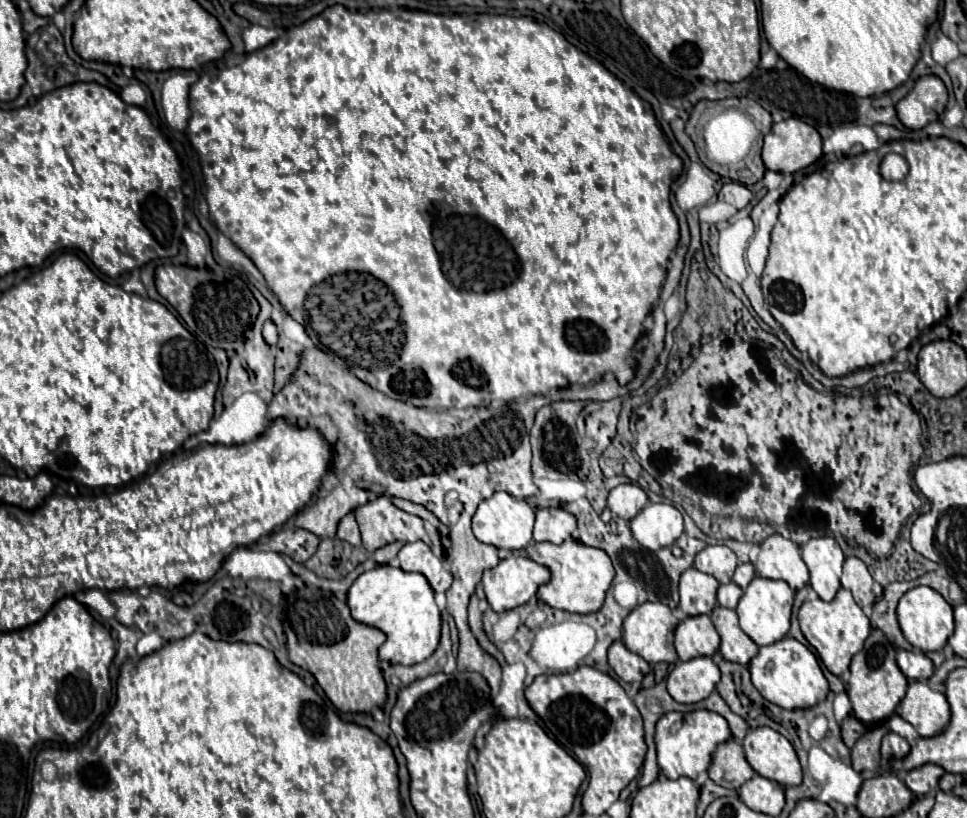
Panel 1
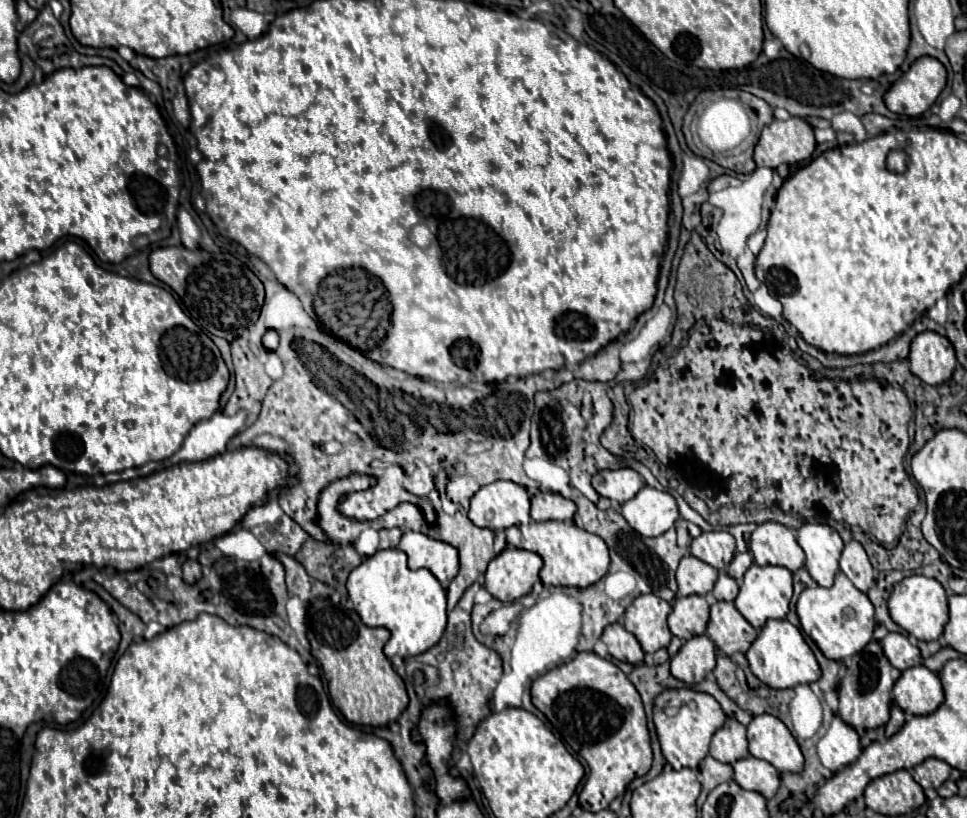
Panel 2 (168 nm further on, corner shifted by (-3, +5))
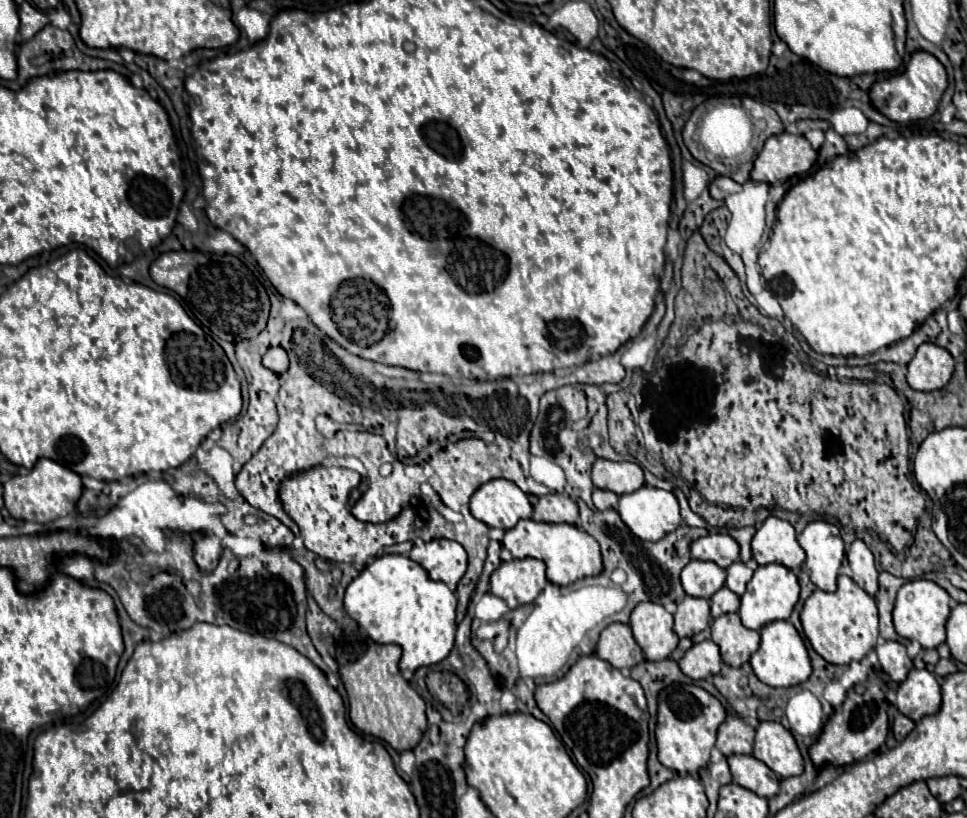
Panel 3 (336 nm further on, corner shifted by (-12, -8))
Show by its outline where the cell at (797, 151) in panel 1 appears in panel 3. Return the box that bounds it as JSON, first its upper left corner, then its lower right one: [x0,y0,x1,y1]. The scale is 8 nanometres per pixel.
[750,133,816,183]

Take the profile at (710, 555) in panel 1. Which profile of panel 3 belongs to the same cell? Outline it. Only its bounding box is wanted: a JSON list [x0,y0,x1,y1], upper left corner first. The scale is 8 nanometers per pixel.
[690,533,740,569]

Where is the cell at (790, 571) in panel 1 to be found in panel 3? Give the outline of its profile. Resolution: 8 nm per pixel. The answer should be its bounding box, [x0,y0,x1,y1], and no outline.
[752,517,804,569]

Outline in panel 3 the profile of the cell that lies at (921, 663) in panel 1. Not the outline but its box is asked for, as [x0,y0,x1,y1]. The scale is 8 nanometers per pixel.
[876,641,914,683]

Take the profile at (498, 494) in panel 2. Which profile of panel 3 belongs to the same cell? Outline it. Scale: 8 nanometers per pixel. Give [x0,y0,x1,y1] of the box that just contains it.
[470,479,532,529]

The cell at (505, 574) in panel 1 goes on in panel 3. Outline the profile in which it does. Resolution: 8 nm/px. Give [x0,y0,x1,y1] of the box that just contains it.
[490,559,546,609]

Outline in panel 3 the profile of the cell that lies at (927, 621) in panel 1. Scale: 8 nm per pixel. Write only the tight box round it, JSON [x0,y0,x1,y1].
[894,579,950,649]

